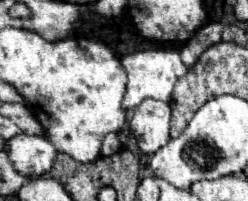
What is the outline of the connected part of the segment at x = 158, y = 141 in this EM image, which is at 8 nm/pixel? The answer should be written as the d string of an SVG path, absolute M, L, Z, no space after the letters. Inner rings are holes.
M144 100L130 120L130 130L144 154L154 154L170 140L170 106L160 100Z

